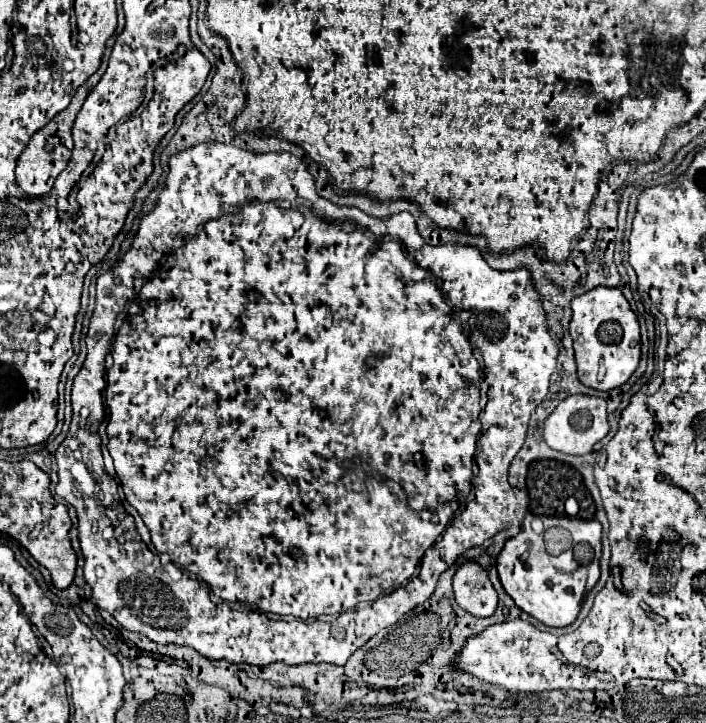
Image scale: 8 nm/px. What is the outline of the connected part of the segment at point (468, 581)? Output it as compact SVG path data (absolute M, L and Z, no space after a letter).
M475 561L457 569L453 591L457 605L475 617L489 617L497 607L497 591L489 581L487 571Z

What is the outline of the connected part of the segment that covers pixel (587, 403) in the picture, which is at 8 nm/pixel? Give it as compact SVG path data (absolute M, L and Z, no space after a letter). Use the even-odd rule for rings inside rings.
M571 395L557 405L557 409L545 421L545 443L567 455L587 455L597 441L609 433L607 423L607 403L601 397L589 395ZM565 445L583 445L583 447L565 447Z

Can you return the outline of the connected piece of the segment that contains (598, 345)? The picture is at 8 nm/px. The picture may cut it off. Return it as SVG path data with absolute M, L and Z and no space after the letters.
M595 287L571 301L571 337L575 341L577 377L585 387L611 391L627 383L639 365L639 321L617 287Z

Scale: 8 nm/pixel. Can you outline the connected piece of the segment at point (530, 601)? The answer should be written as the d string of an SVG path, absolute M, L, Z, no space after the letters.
M555 517L555 525L565 527L573 535L573 543L589 543L595 551L595 559L589 565L579 565L573 559L571 551L561 553L559 557L551 557L545 553L543 537L539 537L531 525L523 525L523 531L511 539L507 539L503 551L497 557L497 571L501 585L505 591L513 597L519 609L535 617L547 627L567 627L571 625L581 609L581 603L585 595L595 587L599 581L599 557L601 557L601 523L599 521L579 521L579 519L567 519L567 523L561 523L559 517Z

